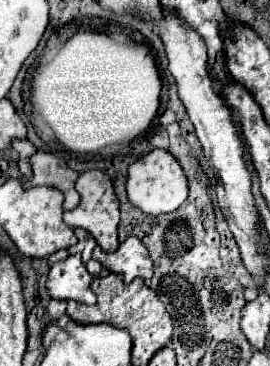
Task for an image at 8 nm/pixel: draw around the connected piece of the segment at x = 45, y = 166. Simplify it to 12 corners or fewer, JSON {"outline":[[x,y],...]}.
{"outline":[[38,150],[32,180],[24,188],[52,186],[64,194],[64,210],[74,210],[78,172],[58,156]]}

